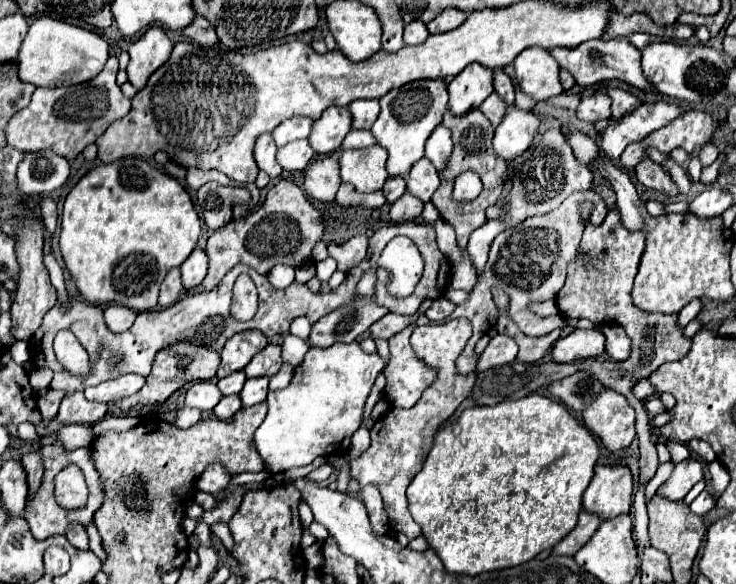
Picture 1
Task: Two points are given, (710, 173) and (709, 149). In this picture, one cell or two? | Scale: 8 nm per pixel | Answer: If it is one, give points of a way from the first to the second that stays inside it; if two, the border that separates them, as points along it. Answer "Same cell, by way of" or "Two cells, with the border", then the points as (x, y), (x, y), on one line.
Two cells, with the border (704, 168), (706, 168), (706, 166), (710, 166), (710, 164), (713, 164), (718, 159), (718, 156), (721, 153)

